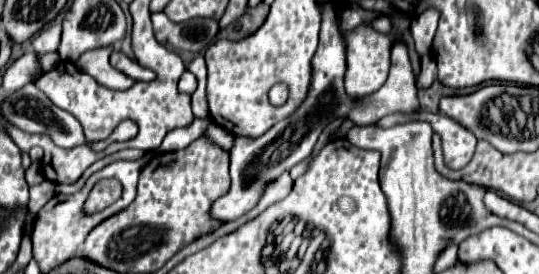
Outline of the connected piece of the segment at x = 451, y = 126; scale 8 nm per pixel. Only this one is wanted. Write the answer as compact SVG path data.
M423 112L423 116L431 122L433 130L439 132L443 138L443 148L445 148L443 154L445 154L447 166L449 168L463 168L475 152L475 144L477 144L475 134L443 114L437 116L431 112Z

